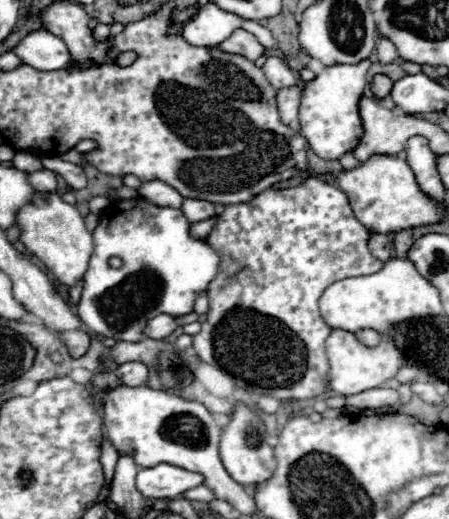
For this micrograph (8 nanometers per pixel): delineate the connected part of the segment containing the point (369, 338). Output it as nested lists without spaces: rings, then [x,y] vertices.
[[[365,329],[355,334],[357,339],[366,346],[373,347],[378,344],[379,334],[371,329]]]

